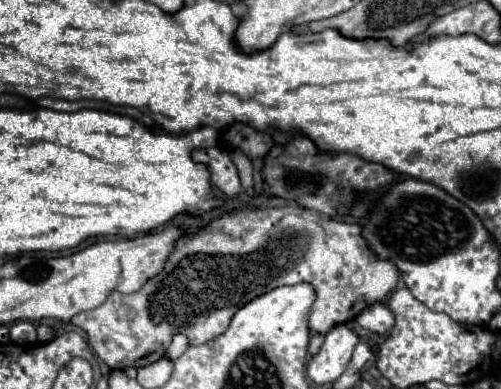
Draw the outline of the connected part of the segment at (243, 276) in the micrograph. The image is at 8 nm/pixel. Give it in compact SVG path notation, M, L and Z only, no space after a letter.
M303 207L239 211L213 219L195 235L179 237L165 269L155 279L149 279L139 291L129 295L113 291L101 307L75 315L71 323L87 333L89 345L109 369L143 367L165 355L175 333L187 335L191 345L203 345L229 327L235 309L279 285L295 285L301 281L311 283L317 291L317 299L309 311L309 327L325 335L331 327L353 321L365 307L385 301L397 287L399 271L391 261L379 259L375 251L371 251L363 237L363 225L313 215L313 211Z

